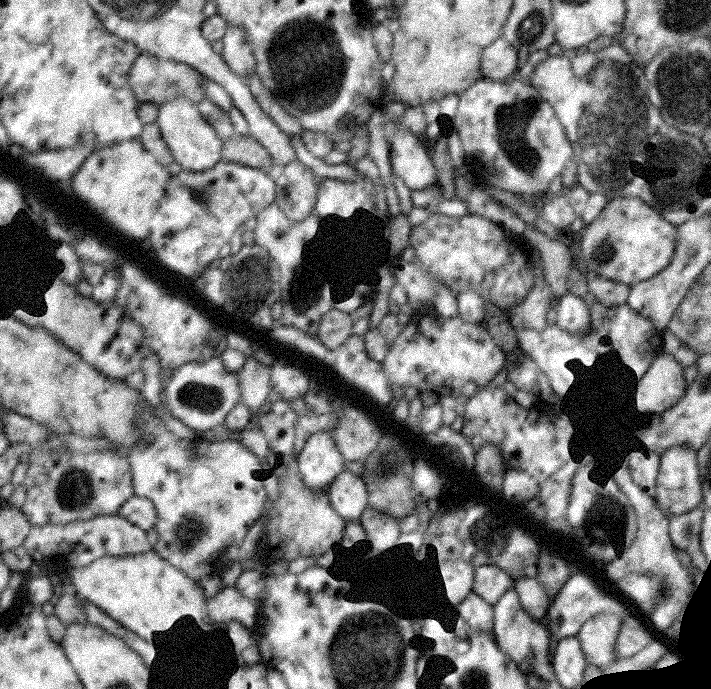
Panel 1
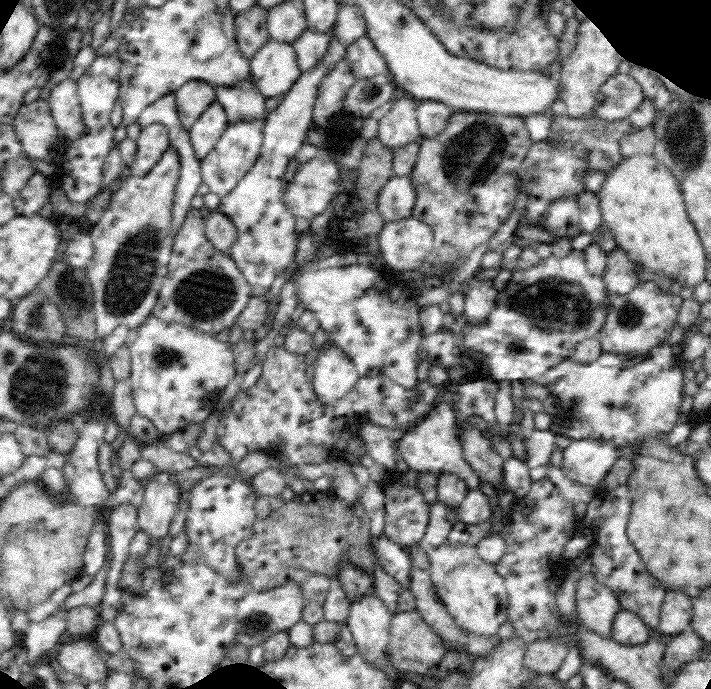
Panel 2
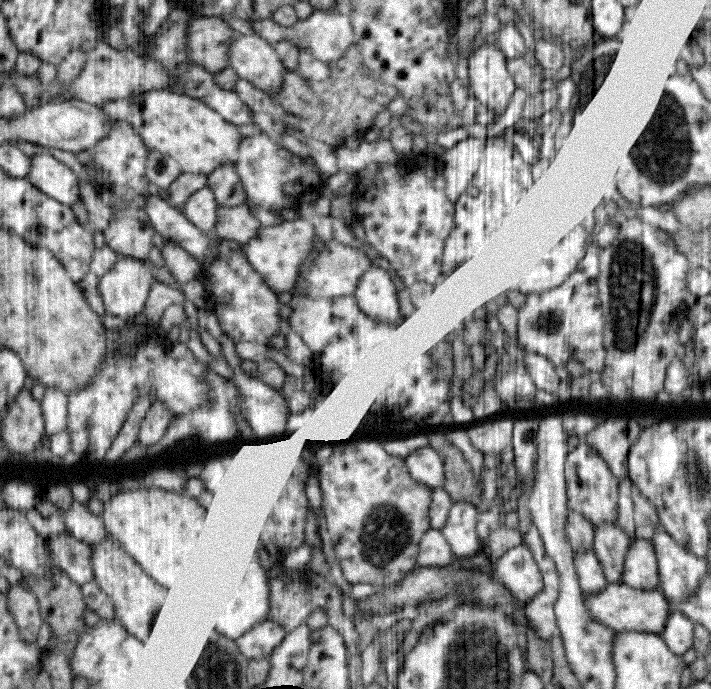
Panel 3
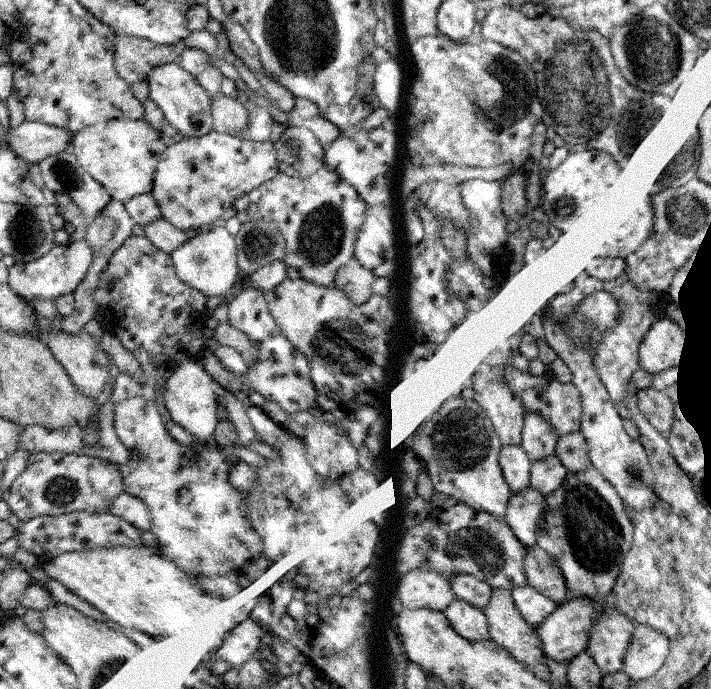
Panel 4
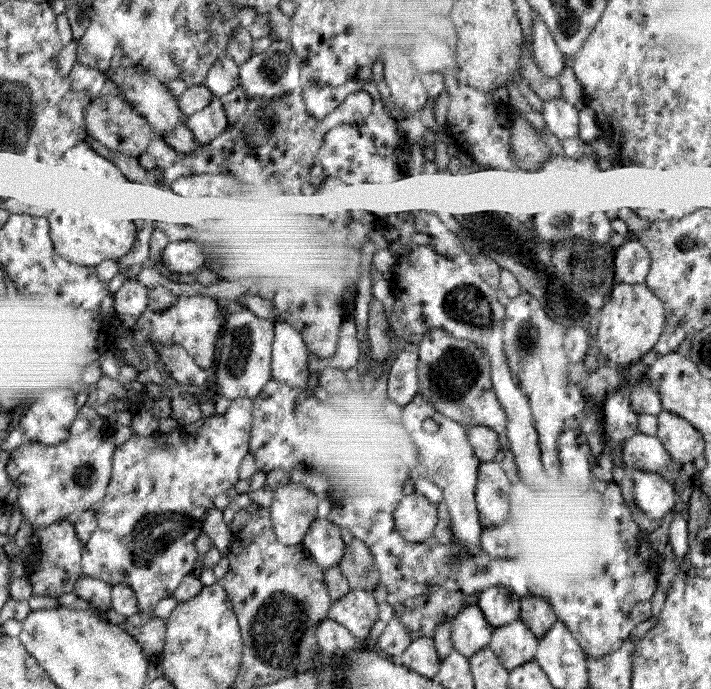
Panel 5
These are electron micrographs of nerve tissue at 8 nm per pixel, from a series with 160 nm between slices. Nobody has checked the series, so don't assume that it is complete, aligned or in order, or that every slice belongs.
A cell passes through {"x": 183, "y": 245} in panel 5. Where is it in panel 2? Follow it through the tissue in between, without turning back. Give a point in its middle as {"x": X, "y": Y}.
{"x": 405, "y": 514}

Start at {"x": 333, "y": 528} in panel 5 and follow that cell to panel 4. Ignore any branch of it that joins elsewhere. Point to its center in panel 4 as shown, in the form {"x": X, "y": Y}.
{"x": 363, "y": 488}

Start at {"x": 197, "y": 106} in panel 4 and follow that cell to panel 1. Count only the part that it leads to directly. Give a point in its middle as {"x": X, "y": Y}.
{"x": 194, "y": 145}

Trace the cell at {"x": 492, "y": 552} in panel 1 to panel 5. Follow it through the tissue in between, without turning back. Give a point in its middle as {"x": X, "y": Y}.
{"x": 502, "y": 607}

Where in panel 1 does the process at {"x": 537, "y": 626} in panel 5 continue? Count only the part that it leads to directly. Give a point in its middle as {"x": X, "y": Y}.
{"x": 552, "y": 568}

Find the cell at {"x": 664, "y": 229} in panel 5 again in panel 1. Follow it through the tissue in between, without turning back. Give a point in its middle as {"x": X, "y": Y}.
{"x": 699, "y": 240}

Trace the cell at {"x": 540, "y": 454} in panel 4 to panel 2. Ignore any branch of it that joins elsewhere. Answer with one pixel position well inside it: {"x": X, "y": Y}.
{"x": 152, "y": 141}

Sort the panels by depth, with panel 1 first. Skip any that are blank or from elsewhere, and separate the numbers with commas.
1, 4, 3, 2, 5

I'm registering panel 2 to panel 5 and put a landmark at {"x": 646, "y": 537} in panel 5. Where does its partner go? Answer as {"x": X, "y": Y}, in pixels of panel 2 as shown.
{"x": 109, "y": 57}

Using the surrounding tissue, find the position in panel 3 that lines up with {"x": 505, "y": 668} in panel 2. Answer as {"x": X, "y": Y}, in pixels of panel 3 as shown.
{"x": 101, "y": 68}

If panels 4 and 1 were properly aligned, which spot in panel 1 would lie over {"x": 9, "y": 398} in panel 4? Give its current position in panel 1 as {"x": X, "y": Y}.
{"x": 21, "y": 383}

